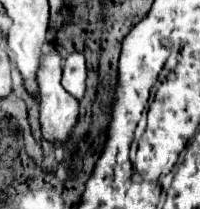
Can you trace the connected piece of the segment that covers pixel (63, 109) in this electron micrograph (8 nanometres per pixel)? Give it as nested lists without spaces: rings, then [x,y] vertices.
[[[62,23],[56,31],[56,37],[48,37],[46,41],[46,55],[42,55],[42,65],[38,67],[38,103],[40,103],[40,123],[42,123],[42,133],[46,139],[62,143],[68,139],[68,133],[72,131],[76,119],[78,119],[78,101],[62,87],[62,43],[60,35],[62,33]]]

